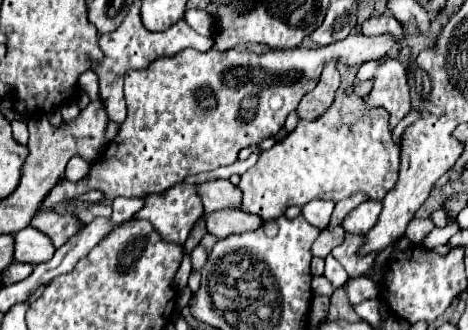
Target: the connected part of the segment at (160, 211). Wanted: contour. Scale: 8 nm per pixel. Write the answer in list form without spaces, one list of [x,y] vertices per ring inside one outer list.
[[[185,182],[171,186],[167,192],[161,192],[161,194],[147,194],[143,196],[143,202],[145,202],[143,208],[133,216],[133,220],[149,220],[165,242],[171,242],[177,246],[185,244],[185,240],[191,234],[191,228],[205,212],[201,196],[197,192],[197,184],[185,184]]]

